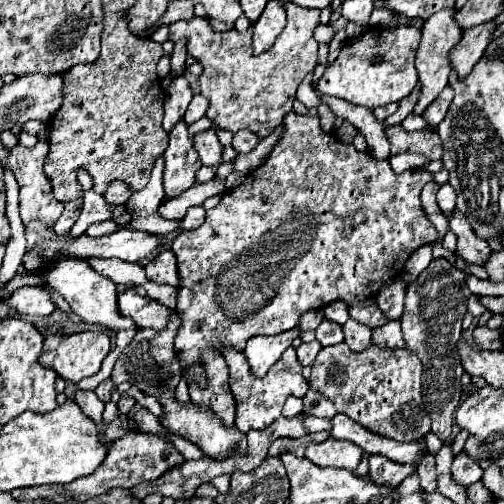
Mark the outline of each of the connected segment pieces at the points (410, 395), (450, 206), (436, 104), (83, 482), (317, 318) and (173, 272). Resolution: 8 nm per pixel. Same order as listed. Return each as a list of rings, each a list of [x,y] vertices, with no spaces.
[[[344,342],[322,348],[312,364],[312,376],[308,380],[308,386],[310,390],[316,390],[318,394],[332,400],[338,412],[360,422],[364,428],[372,430],[374,434],[397,441],[414,442],[430,432],[430,416],[424,410],[424,400],[422,400],[422,364],[420,358],[416,358],[416,354],[406,348],[390,350],[372,344],[362,352],[354,352]]]
[[[442,184],[440,190],[438,190],[438,206],[442,208],[444,214],[450,214],[456,206],[456,194],[454,194],[454,188],[450,184]]]
[[[446,86],[446,88],[438,94],[438,98],[428,106],[428,110],[422,114],[430,128],[436,128],[436,126],[444,120],[444,114],[446,114],[450,102],[452,102],[452,88]]]
[[[130,430],[124,438],[116,440],[112,448],[108,450],[106,460],[90,474],[84,478],[78,478],[76,482],[70,482],[68,486],[32,486],[32,488],[14,488],[10,494],[16,500],[36,500],[36,498],[52,498],[56,494],[64,494],[76,500],[88,500],[96,494],[104,494],[104,490],[110,488],[128,488],[132,490],[134,486],[140,484],[140,480],[156,480],[160,472],[168,470],[168,466],[180,466],[184,458],[174,450],[172,444],[168,444],[164,438],[154,436],[154,434],[142,434]]]
[[[310,310],[301,316],[298,328],[300,328],[301,332],[315,330],[323,319],[324,312],[322,310]]]
[[[162,250],[152,262],[146,264],[146,276],[152,282],[158,284],[170,284],[170,286],[180,286],[180,276],[178,276],[178,264],[176,256],[172,250]]]

